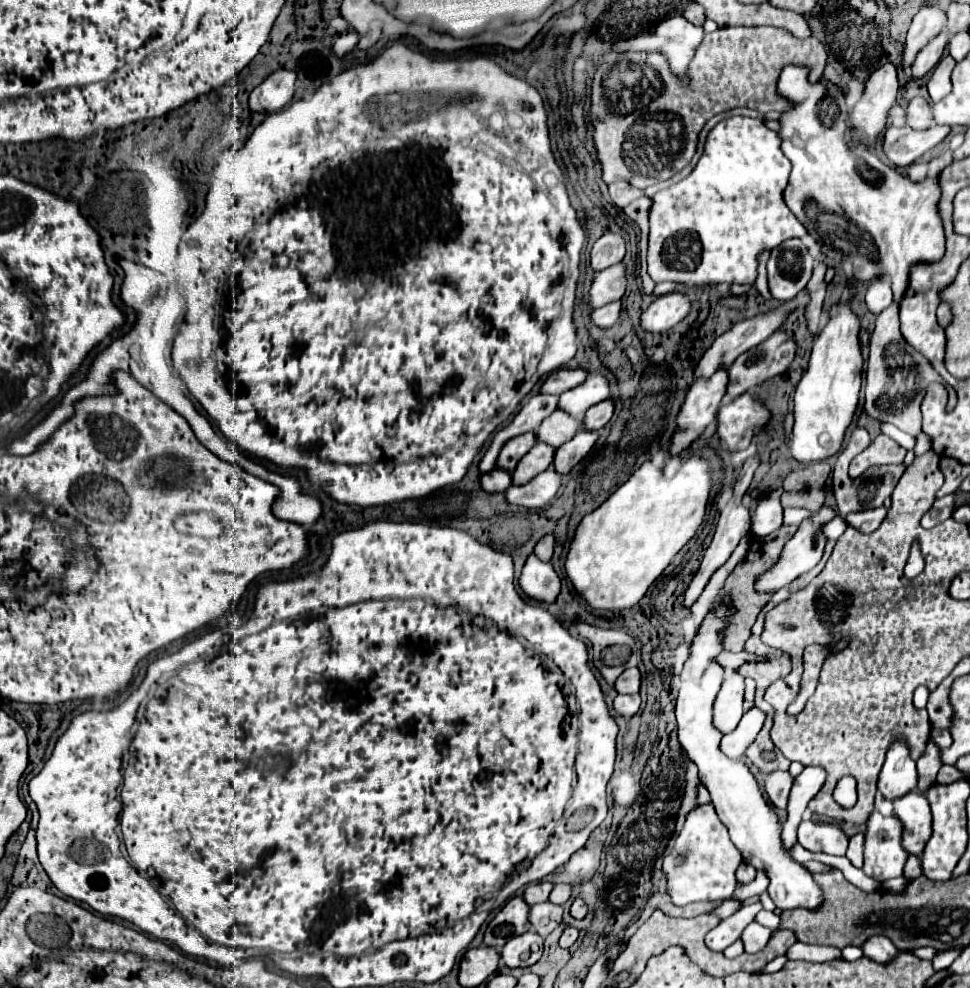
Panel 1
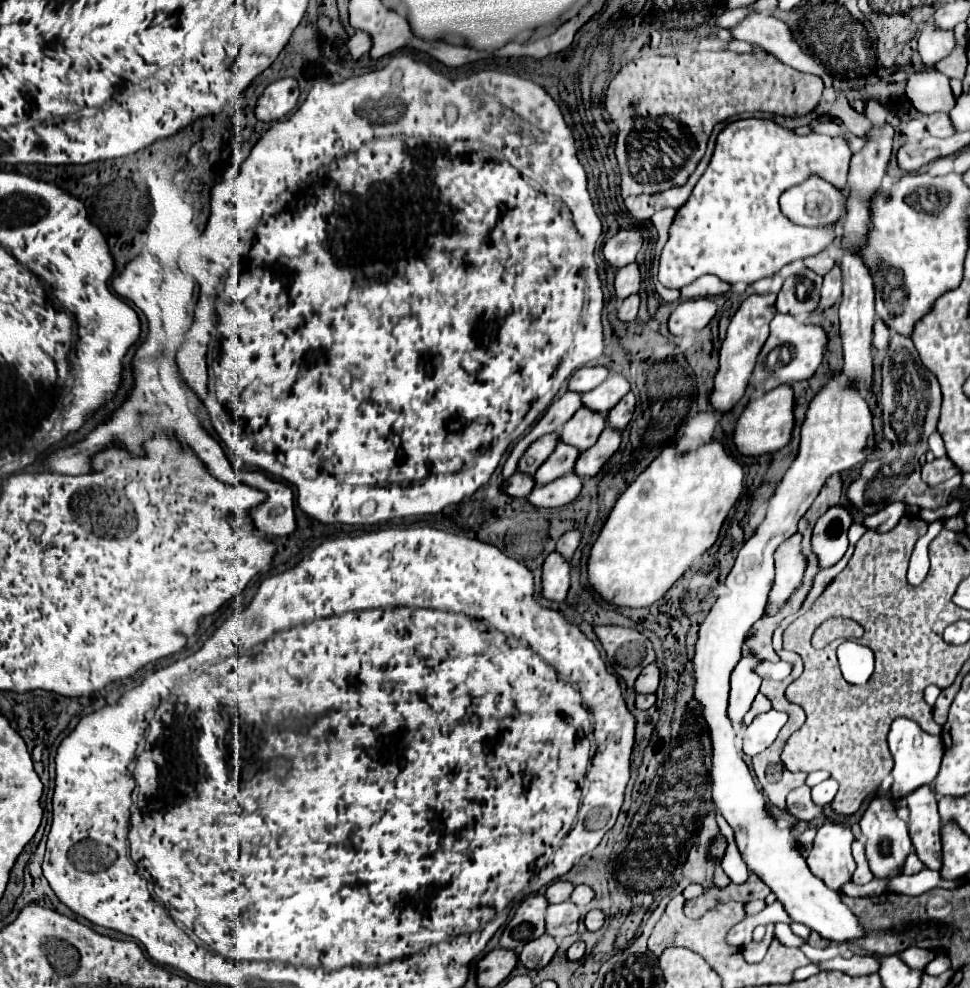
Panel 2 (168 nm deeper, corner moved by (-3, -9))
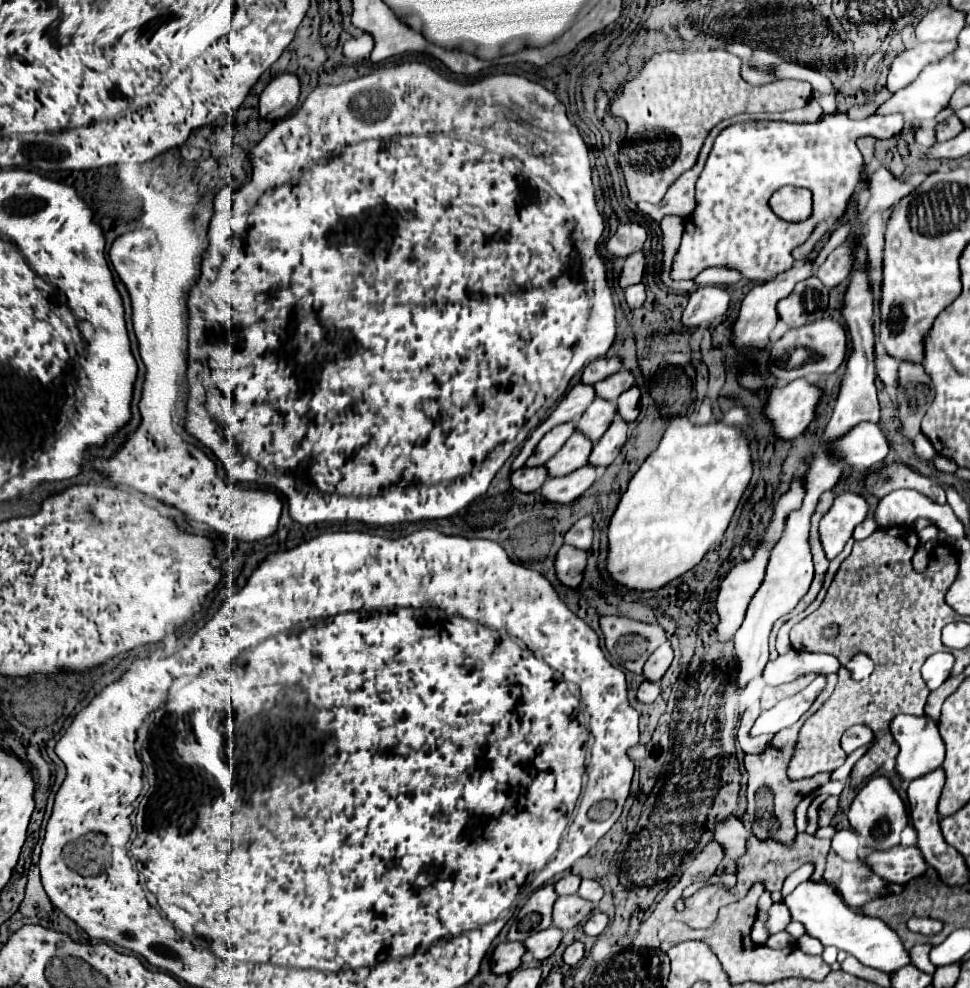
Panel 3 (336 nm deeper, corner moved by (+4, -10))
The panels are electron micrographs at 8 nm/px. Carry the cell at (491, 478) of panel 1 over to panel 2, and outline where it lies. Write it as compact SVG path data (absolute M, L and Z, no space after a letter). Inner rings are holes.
M515 472L511 478L507 478L503 482L503 492L509 494L509 496L529 496L531 490L535 488L535 482L533 482L533 476L531 474L521 474L521 472Z

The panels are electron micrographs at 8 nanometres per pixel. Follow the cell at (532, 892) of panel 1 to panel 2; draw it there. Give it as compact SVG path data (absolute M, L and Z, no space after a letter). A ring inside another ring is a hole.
M559 880L559 882L553 882L551 886L547 886L545 890L545 896L549 898L551 904L557 904L557 902L565 902L569 898L569 894L573 892L573 884L567 882L567 880Z

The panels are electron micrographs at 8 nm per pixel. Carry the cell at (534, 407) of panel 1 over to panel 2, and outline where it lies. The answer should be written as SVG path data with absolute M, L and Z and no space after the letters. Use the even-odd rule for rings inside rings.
M567 392L563 394L559 400L555 400L549 410L541 416L541 420L537 422L535 428L531 428L511 450L511 456L507 458L505 466L503 466L503 478L509 478L515 474L515 466L519 464L521 456L525 454L525 450L531 446L531 442L535 442L537 438L541 438L543 434L549 434L553 430L559 430L579 408L583 406L581 402L581 394L577 392Z

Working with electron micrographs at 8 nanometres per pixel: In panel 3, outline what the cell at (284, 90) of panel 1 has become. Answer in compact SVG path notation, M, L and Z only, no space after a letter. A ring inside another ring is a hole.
M282 73L274 77L260 95L258 113L262 119L282 119L298 103L300 81L292 73Z

